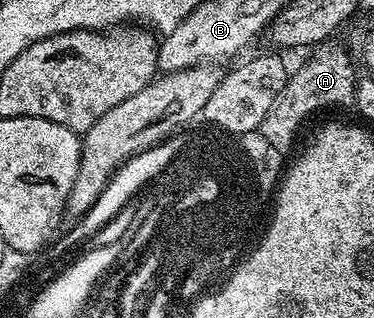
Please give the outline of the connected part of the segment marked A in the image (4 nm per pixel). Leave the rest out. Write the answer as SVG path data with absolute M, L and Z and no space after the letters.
M319 45L309 52L310 55L298 68L289 72L286 87L276 93L276 101L268 113L264 113L264 121L260 135L275 152L286 153L298 139L298 130L309 121L313 115L321 111L334 111L337 107L351 107L356 103L356 78L354 67L350 64L350 55L342 47Z

